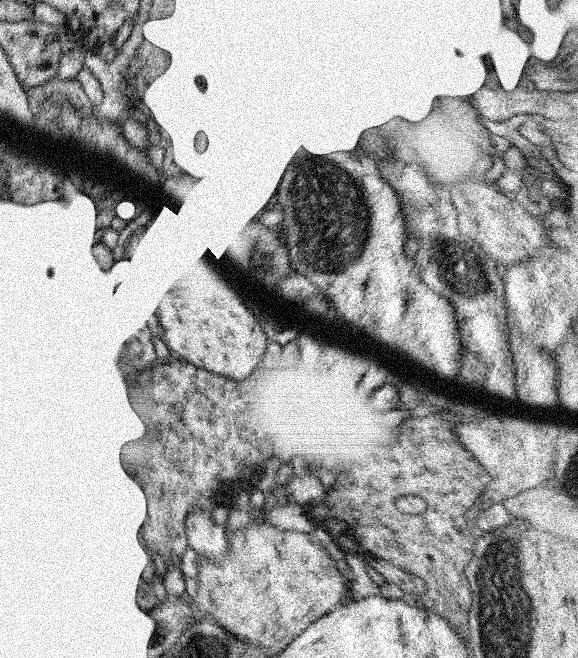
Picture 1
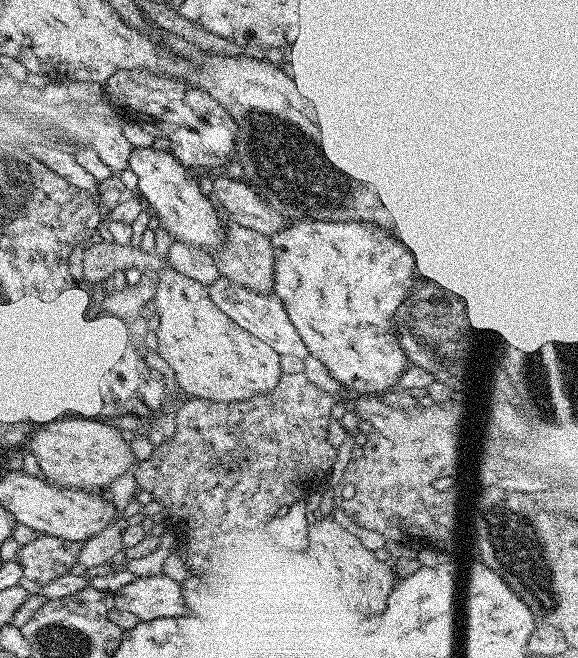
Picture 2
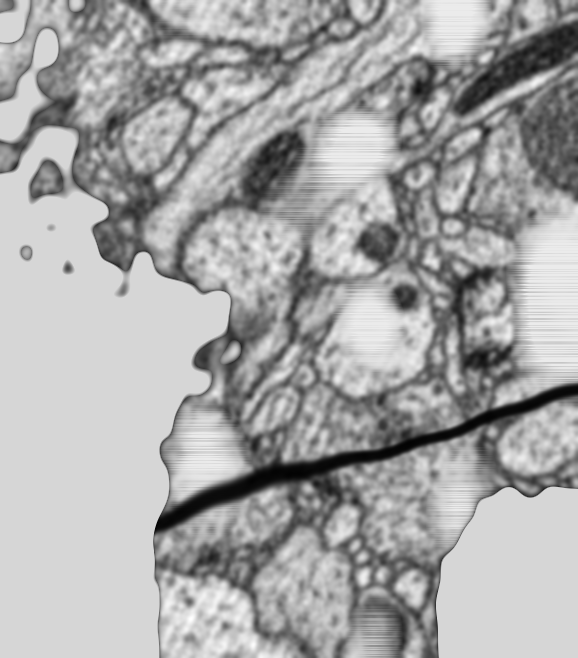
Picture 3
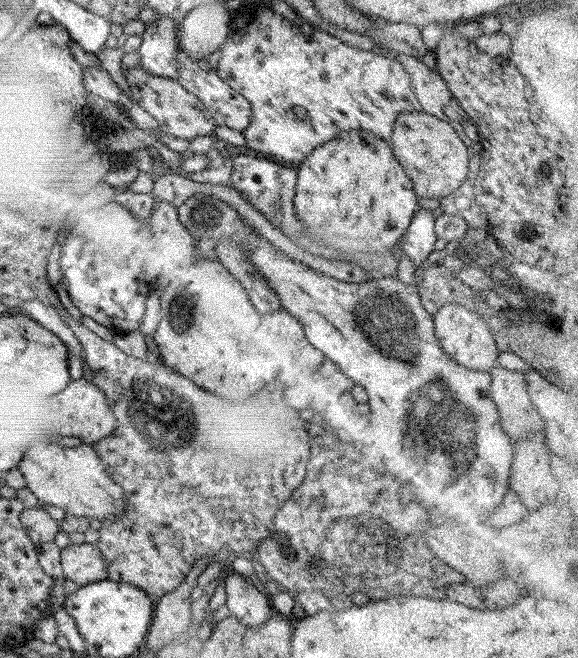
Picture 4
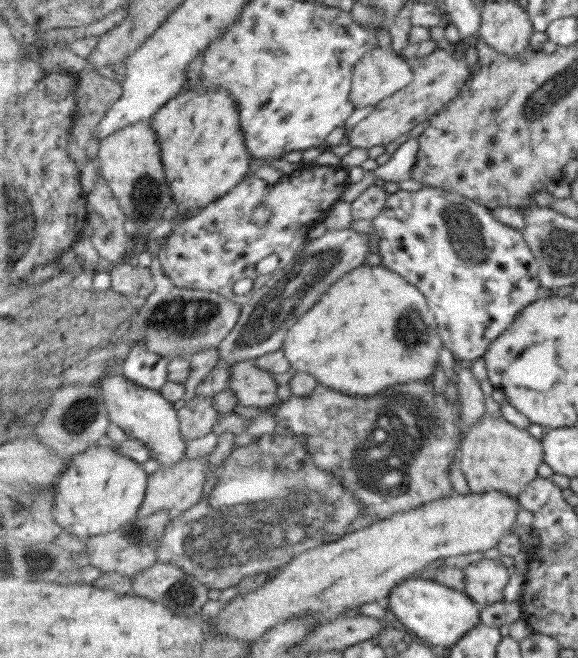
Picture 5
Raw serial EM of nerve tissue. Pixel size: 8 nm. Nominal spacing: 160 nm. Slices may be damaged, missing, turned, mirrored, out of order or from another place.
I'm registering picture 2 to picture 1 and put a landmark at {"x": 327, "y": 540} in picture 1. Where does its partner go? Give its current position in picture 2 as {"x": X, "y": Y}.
{"x": 376, "y": 519}

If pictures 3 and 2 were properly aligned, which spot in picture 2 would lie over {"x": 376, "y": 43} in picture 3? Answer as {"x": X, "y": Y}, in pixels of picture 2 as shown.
{"x": 154, "y": 52}

